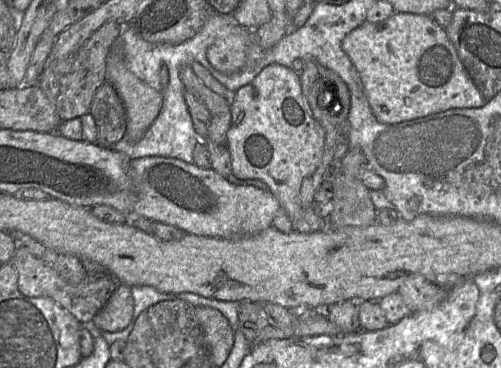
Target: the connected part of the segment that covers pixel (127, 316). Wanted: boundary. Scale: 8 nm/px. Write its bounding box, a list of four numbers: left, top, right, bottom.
[93,284,134,332]

